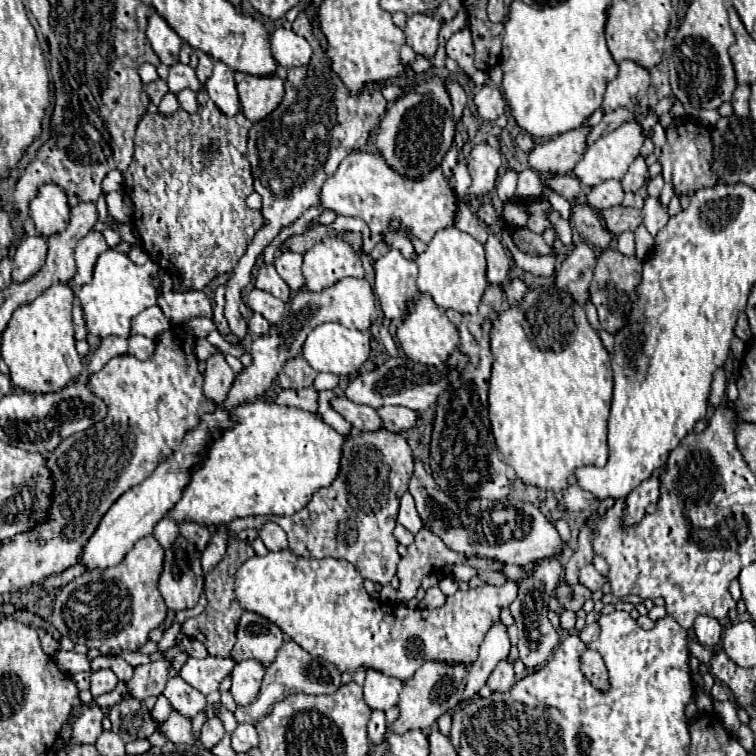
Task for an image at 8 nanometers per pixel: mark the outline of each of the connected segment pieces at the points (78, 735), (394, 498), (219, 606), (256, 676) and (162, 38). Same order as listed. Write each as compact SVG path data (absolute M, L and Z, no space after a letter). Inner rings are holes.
M90 705L72 725L72 739L70 743L96 743L102 733L102 719L104 711L98 705Z
M388 429L362 433L360 437L350 437L344 443L344 459L338 479L328 489L320 489L302 511L290 517L262 515L234 519L228 527L232 533L240 533L242 529L260 529L266 521L274 521L286 531L292 553L306 559L340 557L350 561L364 579L388 585L400 563L400 555L396 551L398 541L392 535L398 501L400 493L408 489L406 483L410 481L412 471L412 451L402 435Z
M230 535L226 555L206 575L206 581L204 581L206 601L208 601L206 609L198 617L186 619L182 623L182 633L190 639L200 641L208 649L208 653L214 655L214 657L228 657L232 645L236 643L236 623L242 615L242 607L240 607L240 603L236 601L236 595L234 595L234 573L246 559L248 559L248 545L244 541L240 541L236 535Z
M248 659L248 661L240 661L234 671L232 671L232 687L230 687L230 693L234 695L234 701L236 705L248 705L256 699L258 695L258 689L260 689L260 683L262 683L262 677L264 677L264 667L254 661L254 659Z
M152 13L148 17L146 37L154 49L154 53L160 57L162 63L174 65L178 61L182 39L176 35L176 31L166 23L166 19L158 13Z

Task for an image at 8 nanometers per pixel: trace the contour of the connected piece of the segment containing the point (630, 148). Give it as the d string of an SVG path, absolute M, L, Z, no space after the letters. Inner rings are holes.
M636 121L632 123L624 123L622 127L614 129L612 133L600 137L594 145L590 145L584 153L584 157L576 163L574 167L574 177L580 179L580 183L588 185L588 187L596 187L608 179L622 179L630 167L630 163L638 157L640 153L640 147L644 143L644 135L642 135L642 129Z

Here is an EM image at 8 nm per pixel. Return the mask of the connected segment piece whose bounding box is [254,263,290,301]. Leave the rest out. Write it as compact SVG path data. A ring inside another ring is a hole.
M260 265L258 273L256 273L256 281L254 285L262 291L272 293L274 297L282 299L282 301L290 301L290 287L284 283L284 279L276 273L274 265Z

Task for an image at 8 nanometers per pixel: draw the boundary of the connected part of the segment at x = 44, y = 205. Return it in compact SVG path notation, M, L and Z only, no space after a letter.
M44 183L30 201L30 217L42 235L64 231L70 217L66 191L56 183Z

